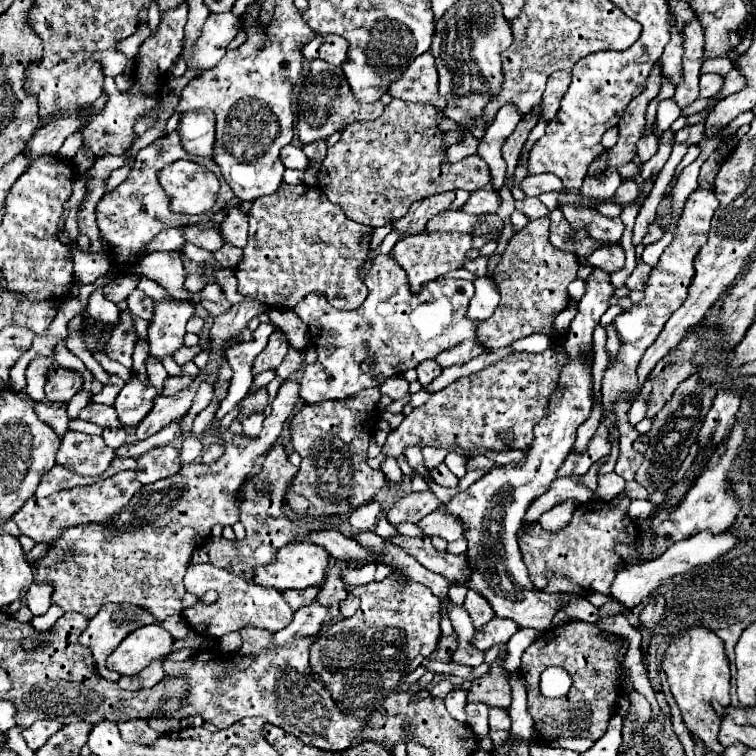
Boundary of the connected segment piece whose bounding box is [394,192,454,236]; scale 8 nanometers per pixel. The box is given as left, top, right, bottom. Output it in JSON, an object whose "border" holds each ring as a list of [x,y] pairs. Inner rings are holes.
{"border":[[[444,192],[444,194],[434,194],[428,196],[416,204],[410,206],[408,214],[400,218],[400,222],[394,222],[394,230],[398,230],[402,236],[412,236],[424,232],[426,222],[436,216],[442,210],[448,210],[450,204],[454,202],[454,192]]]}

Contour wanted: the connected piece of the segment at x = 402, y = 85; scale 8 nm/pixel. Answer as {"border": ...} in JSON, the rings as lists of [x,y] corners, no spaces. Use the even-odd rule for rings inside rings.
{"border":[[[430,52],[420,54],[408,66],[408,70],[400,74],[398,82],[392,82],[388,92],[394,98],[402,98],[408,102],[430,102],[440,108],[444,108],[446,104],[446,100],[438,94],[438,74]]]}

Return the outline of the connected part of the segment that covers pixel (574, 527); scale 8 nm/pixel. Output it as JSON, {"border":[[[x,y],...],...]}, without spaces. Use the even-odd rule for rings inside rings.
{"border":[[[620,492],[612,502],[590,500],[586,504],[580,504],[576,506],[572,520],[558,532],[546,532],[536,522],[526,524],[518,532],[518,542],[520,542],[522,560],[530,572],[534,586],[538,590],[544,588],[548,582],[544,574],[554,572],[566,576],[584,590],[594,590],[610,596],[608,586],[616,578],[616,566],[624,562],[614,548],[616,544],[634,544],[640,536],[638,526],[628,516],[630,502],[632,500],[624,492]]]}

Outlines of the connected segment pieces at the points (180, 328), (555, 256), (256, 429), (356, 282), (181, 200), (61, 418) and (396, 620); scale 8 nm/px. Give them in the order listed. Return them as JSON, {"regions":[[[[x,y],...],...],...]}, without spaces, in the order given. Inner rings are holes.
{"regions":[[[[176,300],[156,302],[156,312],[148,328],[150,356],[162,360],[164,356],[174,356],[178,348],[184,346],[186,322],[194,314],[192,304],[178,304]]],[[[542,216],[528,222],[508,242],[502,254],[502,262],[496,266],[492,280],[502,296],[498,308],[488,320],[478,322],[478,342],[486,348],[508,346],[512,340],[520,340],[534,332],[552,336],[554,316],[568,306],[568,284],[576,278],[578,258],[572,252],[556,250],[548,240],[550,218]]],[[[252,414],[250,418],[246,418],[242,422],[242,428],[244,428],[244,434],[250,436],[250,438],[256,438],[262,430],[262,422],[264,422],[264,414]]],[[[282,182],[274,194],[254,200],[248,220],[248,244],[234,270],[240,294],[270,308],[294,308],[310,292],[324,292],[340,310],[356,310],[366,300],[368,290],[358,278],[358,268],[368,254],[374,228],[348,220],[318,184]]],[[[178,160],[166,166],[158,180],[170,198],[170,210],[180,214],[186,214],[186,210],[210,210],[218,200],[220,180],[202,164]]],[[[22,388],[20,392],[18,392],[24,400],[28,400],[28,402],[32,402],[34,404],[34,410],[36,410],[36,414],[38,414],[38,418],[44,422],[44,424],[48,424],[60,438],[68,432],[68,414],[66,414],[66,408],[62,408],[62,406],[50,406],[50,404],[46,404],[46,402],[36,402],[36,400],[32,400],[28,394],[26,394],[26,388]]],[[[392,572],[382,582],[366,586],[346,586],[346,590],[360,596],[360,608],[352,618],[326,626],[310,646],[312,674],[322,680],[340,710],[356,718],[368,718],[386,694],[392,694],[402,678],[436,650],[440,638],[440,598],[424,584],[400,578],[398,574]],[[398,580],[406,584],[398,588]]]]}

